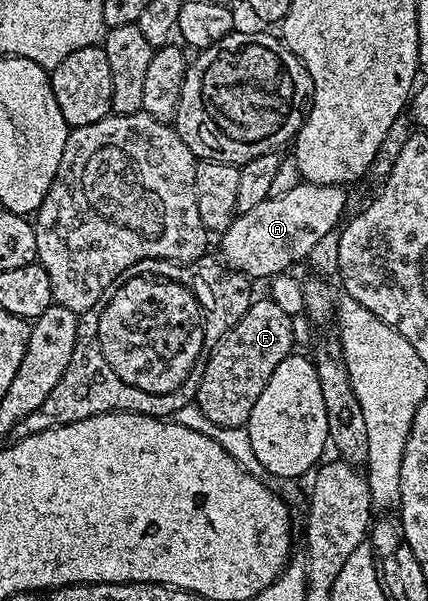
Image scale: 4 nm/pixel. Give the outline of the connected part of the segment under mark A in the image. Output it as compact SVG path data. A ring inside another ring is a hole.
M297 184L282 194L266 197L264 203L256 203L252 211L235 216L220 237L225 264L251 279L271 279L293 270L297 261L304 260L330 232L333 234L339 228L347 190L341 185Z

